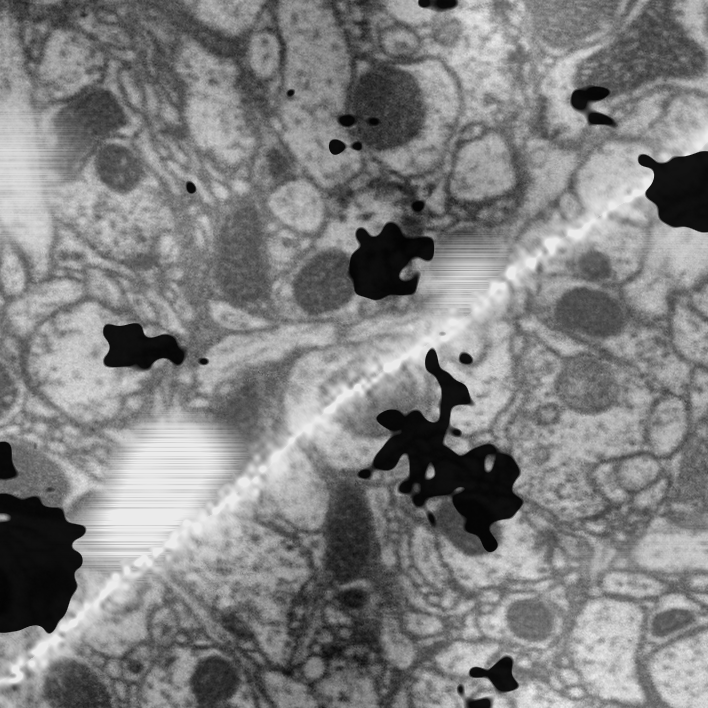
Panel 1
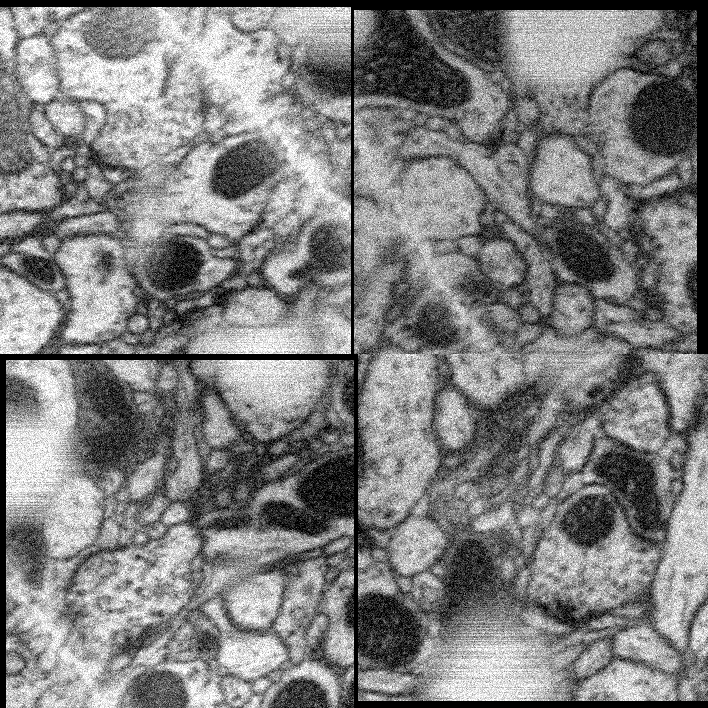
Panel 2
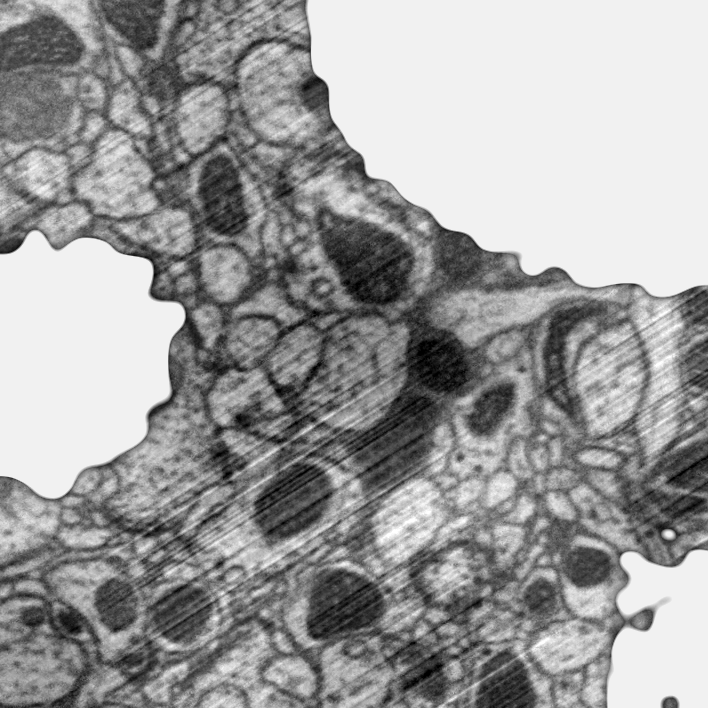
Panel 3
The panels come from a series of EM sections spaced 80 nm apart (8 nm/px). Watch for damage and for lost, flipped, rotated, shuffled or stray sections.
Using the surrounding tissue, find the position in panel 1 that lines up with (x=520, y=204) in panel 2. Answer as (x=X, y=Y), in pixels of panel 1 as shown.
(x=530, y=190)

